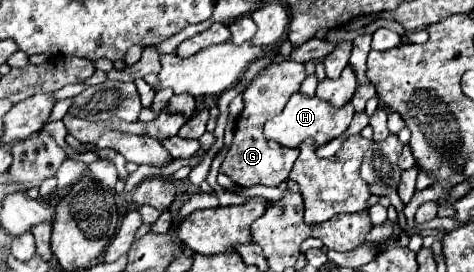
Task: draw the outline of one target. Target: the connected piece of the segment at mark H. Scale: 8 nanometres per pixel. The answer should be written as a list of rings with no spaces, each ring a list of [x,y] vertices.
[[[295,92],[291,96],[291,100],[287,102],[287,106],[283,108],[283,112],[265,124],[265,138],[275,140],[289,148],[299,148],[301,142],[305,142],[307,138],[313,138],[317,146],[323,146],[325,142],[341,136],[347,130],[353,114],[355,114],[355,110],[353,110],[351,102],[341,108],[335,108],[329,102],[319,100],[317,96],[305,96],[301,92]]]

